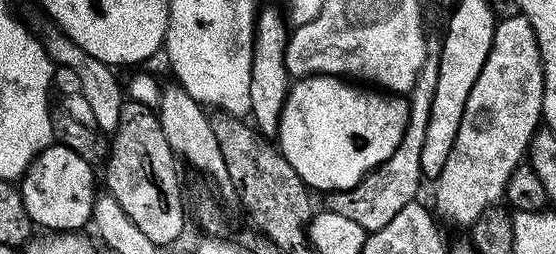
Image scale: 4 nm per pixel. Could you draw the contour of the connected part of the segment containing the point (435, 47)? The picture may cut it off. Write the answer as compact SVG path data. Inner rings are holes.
M429 36L424 44L422 68L414 81L408 100L408 124L404 130L404 140L394 149L391 157L382 165L369 171L354 189L333 191L327 196L327 210L342 213L349 221L362 225L366 232L382 229L382 225L390 225L390 220L400 212L404 206L417 198L416 190L422 184L422 145L426 139L427 121L430 117L431 102L434 101L435 86L438 82L439 59L441 58L442 42Z

